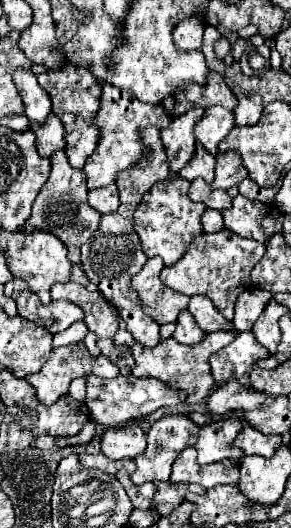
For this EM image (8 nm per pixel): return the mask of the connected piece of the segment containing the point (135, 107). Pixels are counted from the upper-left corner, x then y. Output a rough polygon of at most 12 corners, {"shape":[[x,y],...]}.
{"shape":[[102,82],[88,188],[115,183],[150,158],[140,132],[168,126],[162,106]]}

